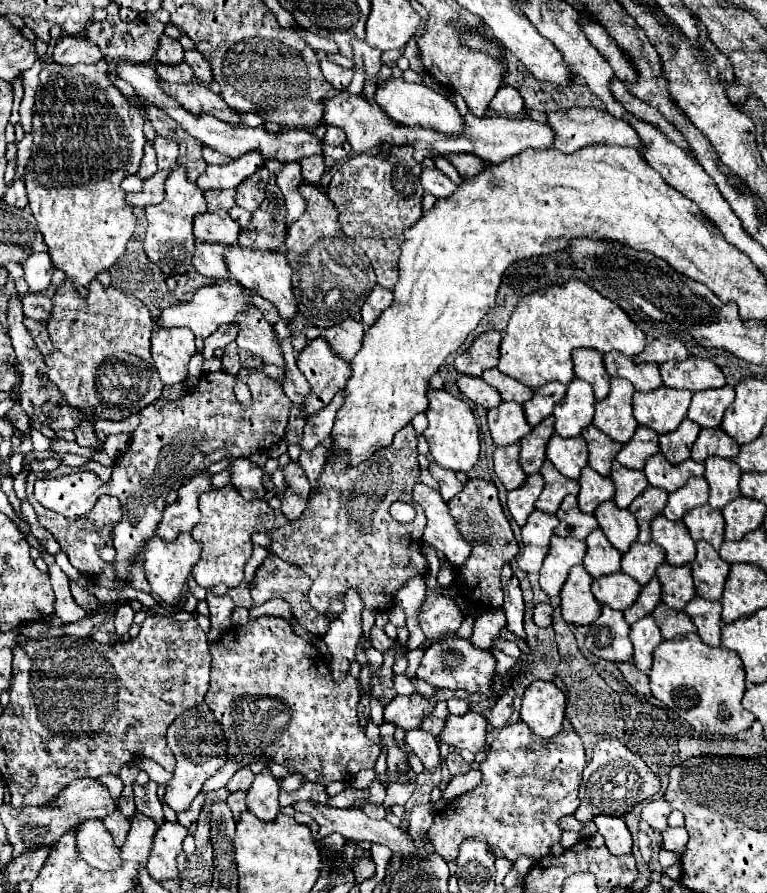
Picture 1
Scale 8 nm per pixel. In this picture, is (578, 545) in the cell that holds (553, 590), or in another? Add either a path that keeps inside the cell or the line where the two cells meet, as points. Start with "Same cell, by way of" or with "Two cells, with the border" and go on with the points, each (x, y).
Same cell, by way of (559, 564)

